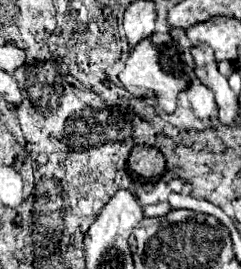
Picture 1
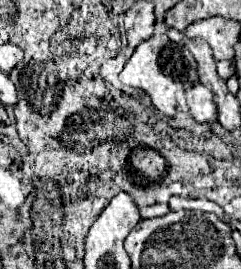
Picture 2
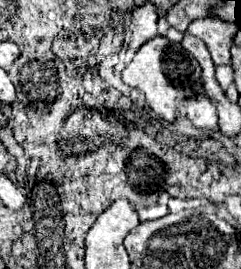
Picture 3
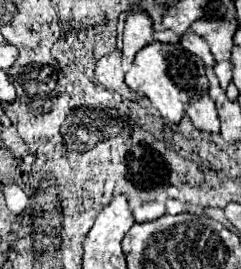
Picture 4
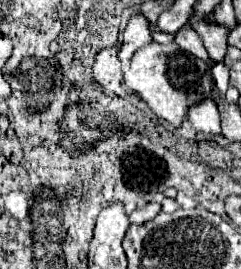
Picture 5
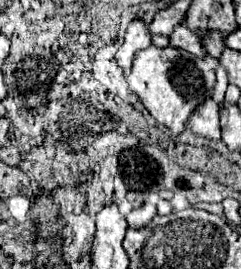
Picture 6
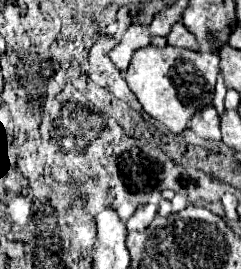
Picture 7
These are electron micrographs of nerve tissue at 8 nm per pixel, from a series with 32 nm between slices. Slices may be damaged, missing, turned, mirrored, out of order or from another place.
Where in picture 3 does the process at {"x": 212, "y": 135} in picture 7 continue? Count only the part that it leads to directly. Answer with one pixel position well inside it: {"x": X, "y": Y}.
{"x": 202, "y": 111}

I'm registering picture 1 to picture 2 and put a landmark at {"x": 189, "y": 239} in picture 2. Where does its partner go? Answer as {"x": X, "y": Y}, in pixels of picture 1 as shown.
{"x": 189, "y": 240}

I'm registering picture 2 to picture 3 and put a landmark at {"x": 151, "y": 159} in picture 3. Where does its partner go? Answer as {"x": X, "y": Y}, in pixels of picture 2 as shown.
{"x": 151, "y": 155}

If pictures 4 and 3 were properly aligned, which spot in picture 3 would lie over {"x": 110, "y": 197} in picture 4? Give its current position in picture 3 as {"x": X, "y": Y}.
{"x": 110, "y": 201}

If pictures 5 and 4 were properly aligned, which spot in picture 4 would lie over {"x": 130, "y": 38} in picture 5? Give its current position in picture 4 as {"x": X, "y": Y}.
{"x": 129, "y": 40}

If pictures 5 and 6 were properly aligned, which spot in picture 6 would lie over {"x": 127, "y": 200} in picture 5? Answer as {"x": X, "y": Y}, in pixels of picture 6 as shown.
{"x": 125, "y": 198}

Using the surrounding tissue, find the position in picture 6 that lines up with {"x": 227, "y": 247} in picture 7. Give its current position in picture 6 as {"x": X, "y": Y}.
{"x": 226, "y": 245}

